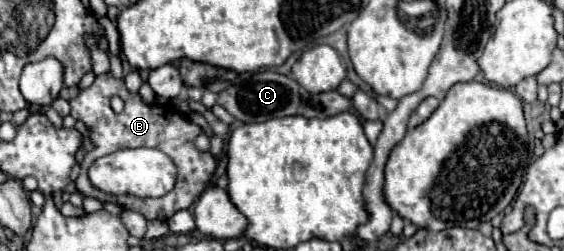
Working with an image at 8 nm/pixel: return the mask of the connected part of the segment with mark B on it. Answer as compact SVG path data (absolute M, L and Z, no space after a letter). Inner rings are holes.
M111 73L99 75L91 87L83 89L79 93L79 97L71 99L71 115L85 123L85 127L89 129L91 141L93 141L93 149L85 155L85 159L81 163L79 179L75 181L77 191L81 191L81 193L85 193L89 197L95 197L99 201L117 203L123 209L139 211L149 221L151 219L167 221L173 213L177 213L181 209L189 209L193 205L193 201L205 191L207 181L209 181L211 173L215 171L213 155L211 153L199 153L193 147L193 141L201 133L201 127L195 125L193 121L189 121L185 115L181 115L175 109L143 103L139 93L129 93L127 91L123 77L115 79ZM115 95L119 95L125 101L125 109L121 113L113 113L113 109L111 109L111 97L115 97ZM131 147L155 147L155 149L167 153L173 159L173 163L177 165L177 171L179 171L179 179L177 179L175 189L169 191L165 197L159 197L159 199L151 199L151 197L147 197L147 199L143 199L143 197L125 197L125 195L121 195L121 199L119 199L119 195L105 193L105 191L101 191L101 189L91 185L87 171L89 171L89 167L91 167L91 163L95 159L99 159L99 157L103 157L107 153L115 153L119 149L131 149Z

